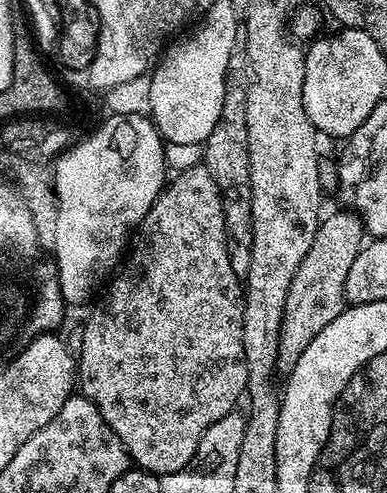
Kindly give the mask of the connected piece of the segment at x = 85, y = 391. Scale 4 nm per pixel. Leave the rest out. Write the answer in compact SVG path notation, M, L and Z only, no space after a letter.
M204 164L192 166L180 171L177 178L168 183L161 195L151 204L147 216L135 231L137 243L132 243L129 263L125 271L114 277L108 283L109 291L105 294L101 306L93 310L93 315L85 322L85 331L81 334L81 354L76 359L76 381L79 383L80 393L87 400L91 400L99 408L103 420L107 420L109 427L119 436L123 448L129 453L132 465L145 470L149 474L163 475L179 472L188 466L195 456L195 448L199 448L199 440L215 420L223 420L232 410L238 409L239 403L245 394L247 384L247 364L243 352L243 308L245 296L242 279L231 268L231 260L227 256L225 243L225 221L223 220L223 204L221 193L211 176L211 172Z

